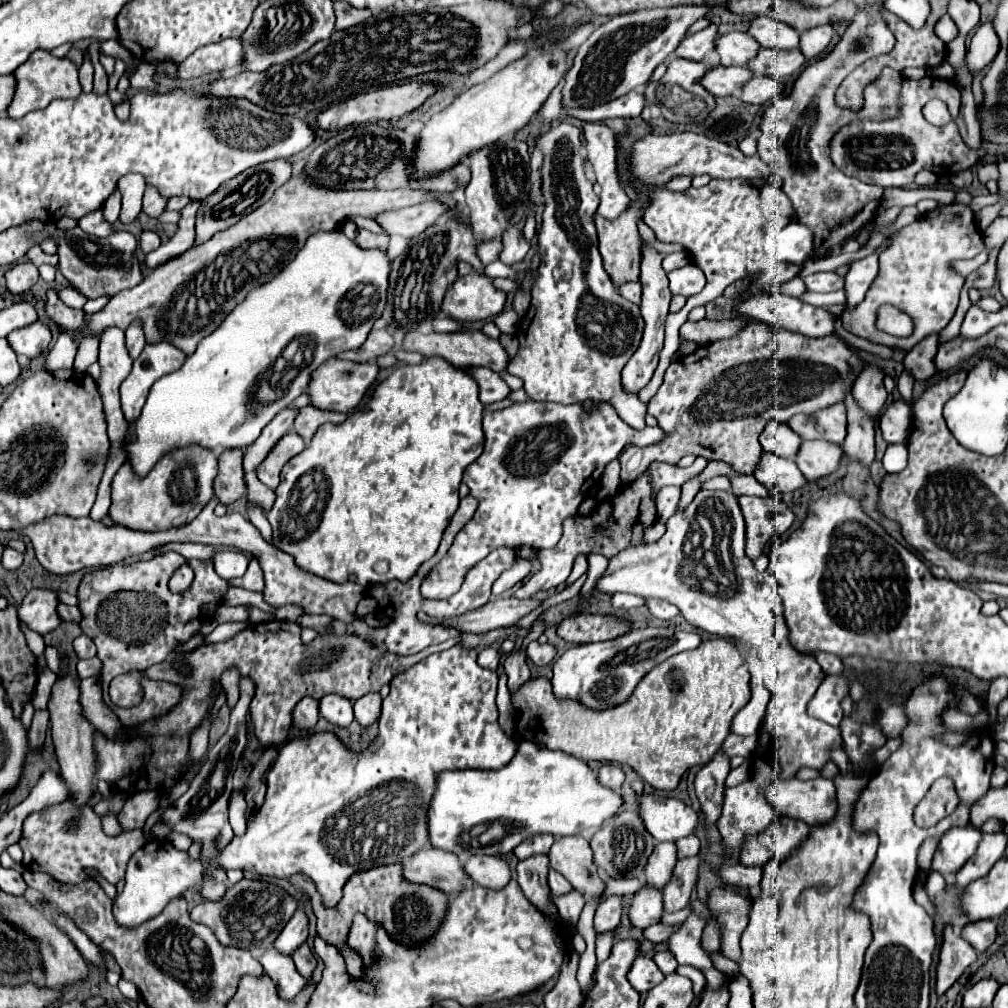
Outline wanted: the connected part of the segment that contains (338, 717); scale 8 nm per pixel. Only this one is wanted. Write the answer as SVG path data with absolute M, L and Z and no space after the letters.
M325 695L319 699L319 713L337 727L347 727L353 721L353 703L339 695Z

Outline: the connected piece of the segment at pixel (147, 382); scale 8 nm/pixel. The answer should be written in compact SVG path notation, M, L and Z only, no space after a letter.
M169 343L145 345L143 353L133 361L129 377L121 383L121 407L127 421L139 417L151 385L159 377L177 371L183 361L185 355Z

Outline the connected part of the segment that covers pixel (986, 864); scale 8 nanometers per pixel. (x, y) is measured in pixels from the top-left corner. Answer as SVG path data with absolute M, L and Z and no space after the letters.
M1005 833L983 835L977 853L969 859L969 863L965 863L965 867L961 867L955 873L955 885L969 885L971 881L987 875L989 869L1001 859L1005 845L1007 845Z

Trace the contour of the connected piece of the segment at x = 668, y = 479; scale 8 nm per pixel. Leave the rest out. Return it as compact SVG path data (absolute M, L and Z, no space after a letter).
M698 456L692 466L687 469L679 469L675 465L667 465L667 463L651 463L647 467L647 471L651 471L651 487L655 487L655 497L659 493L661 487L665 485L682 486L687 479L696 477L707 465L707 460Z

